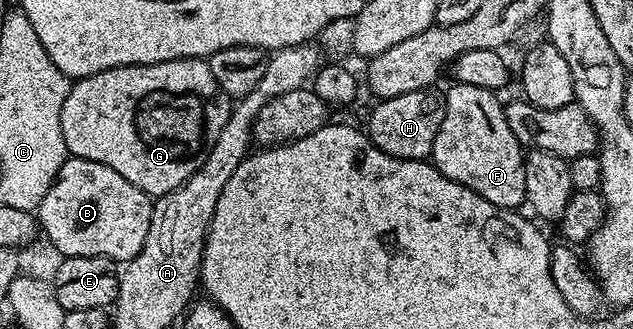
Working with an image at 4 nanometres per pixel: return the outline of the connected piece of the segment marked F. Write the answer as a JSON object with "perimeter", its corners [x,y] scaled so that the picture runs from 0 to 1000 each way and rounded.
{"perimeter":[[[724,252],[714,255],[712,274],[703,283],[703,362],[697,362],[697,398],[690,398],[690,422],[684,422],[684,459],[679,486],[689,514],[697,520],[711,550],[728,556],[741,581],[760,593],[773,617],[779,617],[788,635],[809,641],[821,632],[833,608],[829,581],[829,474],[828,444],[804,398],[801,337],[796,310],[787,307],[784,286],[774,271],[760,264],[741,264]]]}

